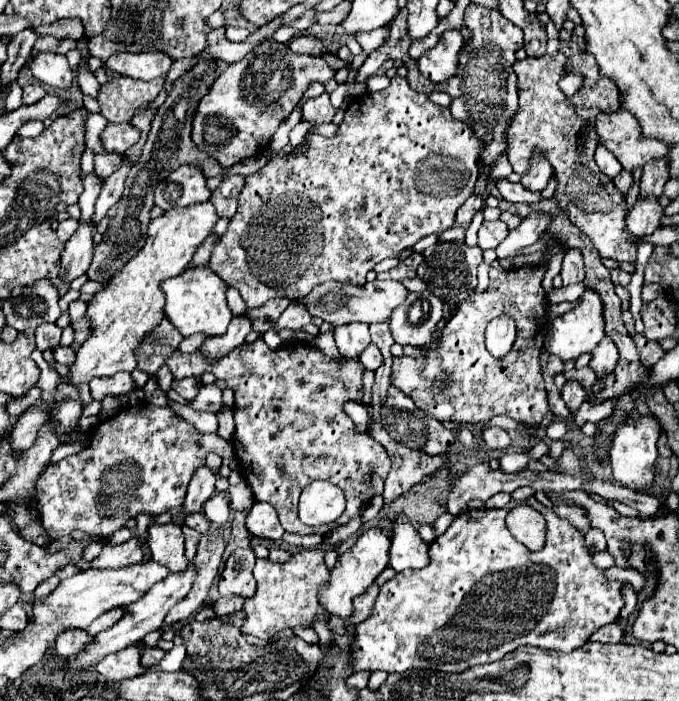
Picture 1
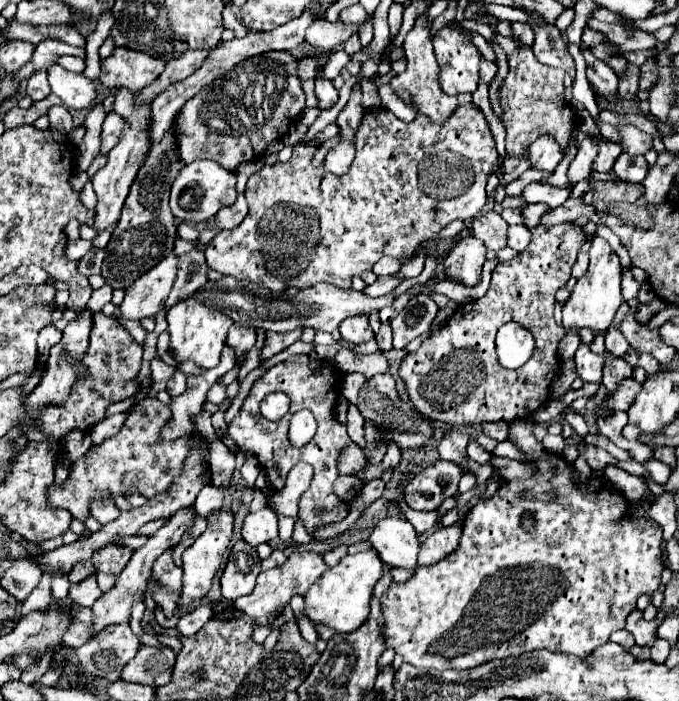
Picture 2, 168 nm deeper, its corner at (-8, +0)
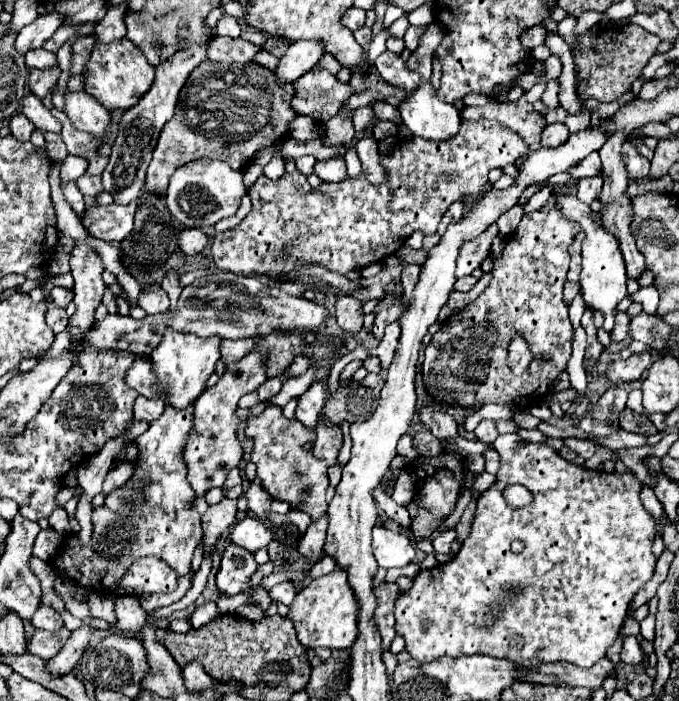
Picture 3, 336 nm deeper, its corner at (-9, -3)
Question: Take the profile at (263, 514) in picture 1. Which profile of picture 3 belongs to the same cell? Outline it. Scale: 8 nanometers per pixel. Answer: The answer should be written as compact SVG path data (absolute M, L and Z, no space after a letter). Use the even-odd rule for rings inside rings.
M248 516L236 522L234 534L230 534L230 540L236 546L246 548L248 552L256 552L258 548L266 548L272 542L272 532L264 522Z

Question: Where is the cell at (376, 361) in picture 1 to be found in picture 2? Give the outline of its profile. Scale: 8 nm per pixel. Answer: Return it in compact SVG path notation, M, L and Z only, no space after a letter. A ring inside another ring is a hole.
M381 323L381 329L377 333L377 343L379 343L381 351L391 349L391 327L389 327L389 323Z

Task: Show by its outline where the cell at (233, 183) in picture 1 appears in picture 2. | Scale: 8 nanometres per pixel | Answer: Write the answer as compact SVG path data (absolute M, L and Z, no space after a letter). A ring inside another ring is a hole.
M239 195L233 207L225 207L225 209L221 209L221 213L217 213L215 225L217 225L217 229L233 229L245 217L247 217L247 201L243 195Z

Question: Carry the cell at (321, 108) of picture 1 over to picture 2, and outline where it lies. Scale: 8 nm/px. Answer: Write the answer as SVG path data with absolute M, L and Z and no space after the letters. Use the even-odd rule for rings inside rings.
M321 77L321 79L315 81L315 93L319 97L319 107L321 109L333 107L339 99L339 91L333 87L333 83L327 77Z

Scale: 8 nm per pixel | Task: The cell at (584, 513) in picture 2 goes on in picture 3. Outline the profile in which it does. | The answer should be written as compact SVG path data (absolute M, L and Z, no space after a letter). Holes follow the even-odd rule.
M518 434L498 436L498 440L494 442L494 448L500 454L500 468L498 468L498 474L496 474L498 480L492 488L488 488L486 492L480 494L478 504L476 504L476 516L472 520L472 528L470 528L468 538L462 542L462 548L454 556L454 560L450 560L446 564L438 564L432 570L420 570L418 576L414 578L412 588L398 596L396 610L394 610L396 634L406 640L406 650L410 652L412 660L416 660L418 664L428 664L428 662L434 662L442 656L458 658L458 656L486 654L486 656L492 656L492 658L508 658L508 660L514 660L522 666L566 660L566 662L572 662L576 666L590 668L592 664L602 660L606 656L608 648L616 642L616 638L620 636L620 628L624 624L624 618L628 614L628 606L630 606L632 598L654 576L656 556L652 554L652 544L654 544L654 538L656 538L656 520L642 506L642 502L638 498L642 482L634 474L612 474L612 472L604 472L604 470L590 470L590 468L582 468L578 464L570 464L570 462L562 460L562 456L558 456L558 452L554 448L550 448L548 444L526 442ZM508 484L526 486L534 496L532 504L524 506L524 508L508 506L502 498L502 490ZM514 540L524 542L524 550L520 554L514 554L510 550L510 544Z

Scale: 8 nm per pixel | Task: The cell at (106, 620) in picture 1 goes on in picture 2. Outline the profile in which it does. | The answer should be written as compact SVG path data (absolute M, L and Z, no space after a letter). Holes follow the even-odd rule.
M75 605L73 617L69 623L69 631L63 635L63 647L79 647L89 639L89 621L91 621L91 609Z

